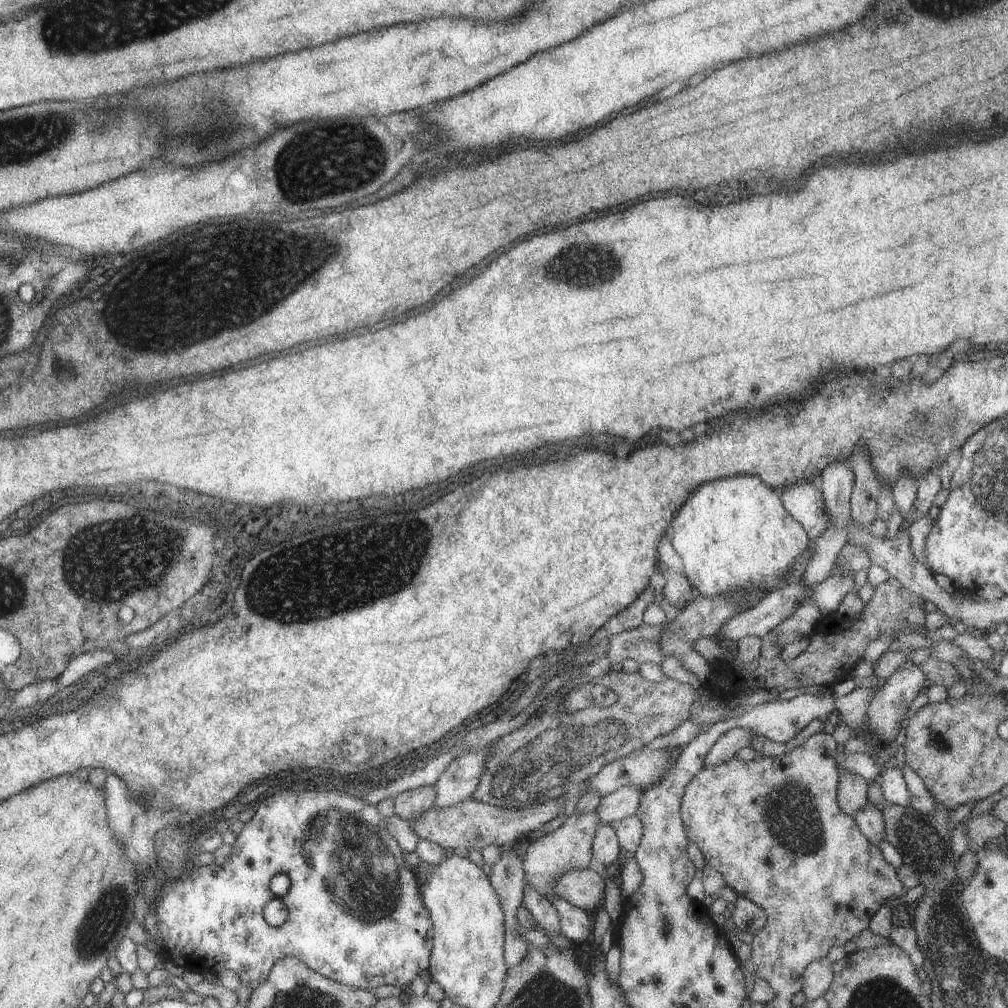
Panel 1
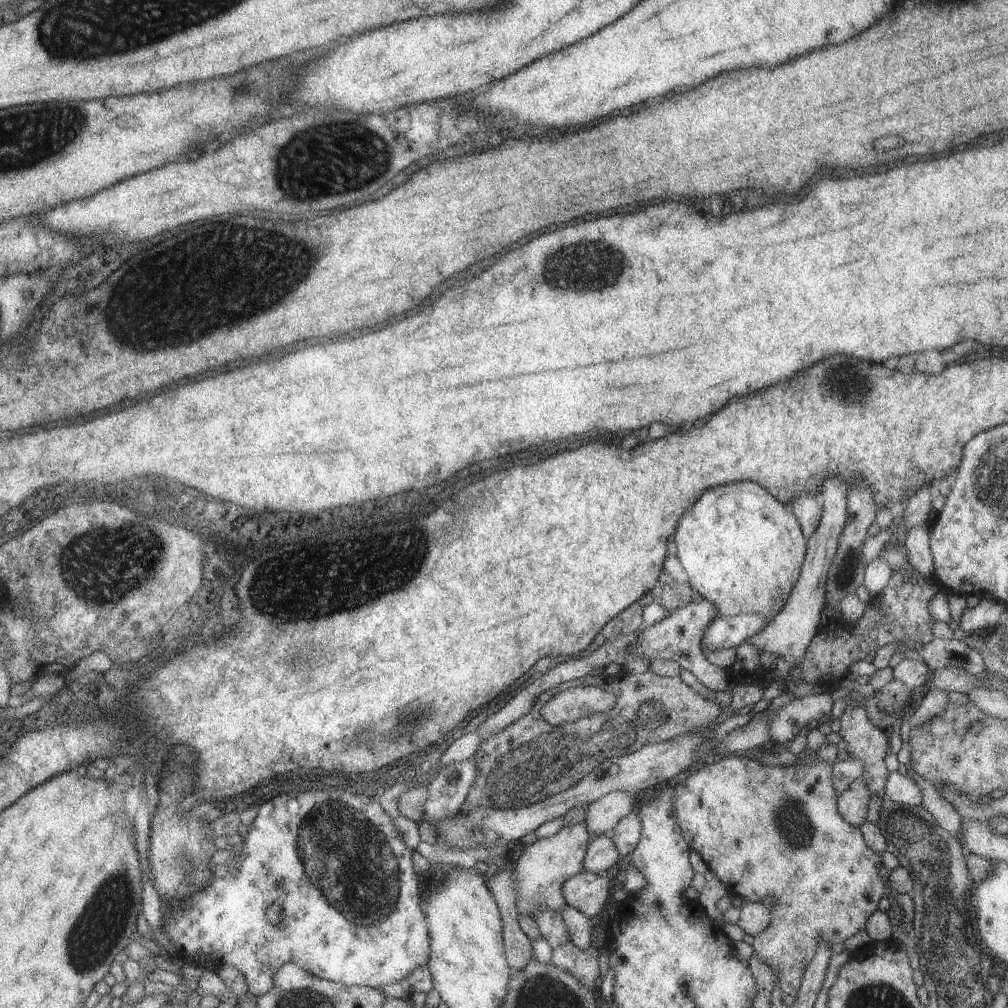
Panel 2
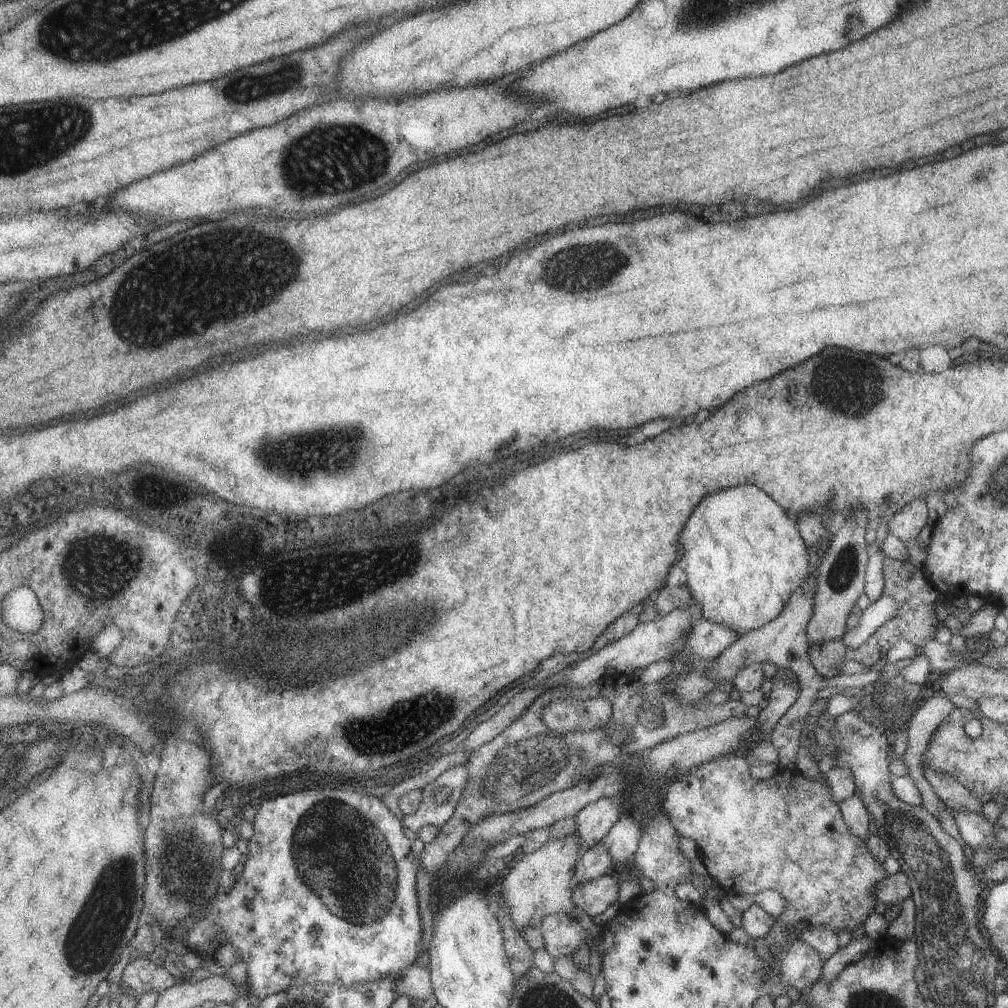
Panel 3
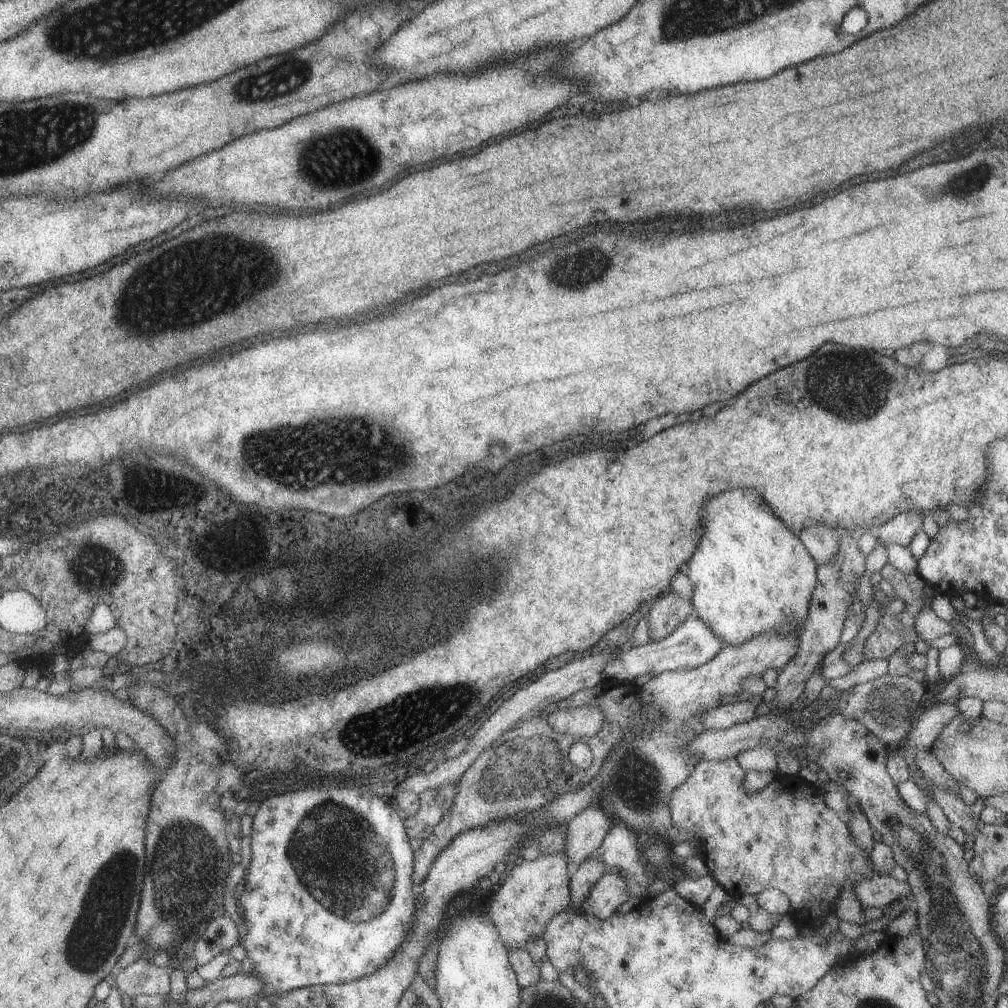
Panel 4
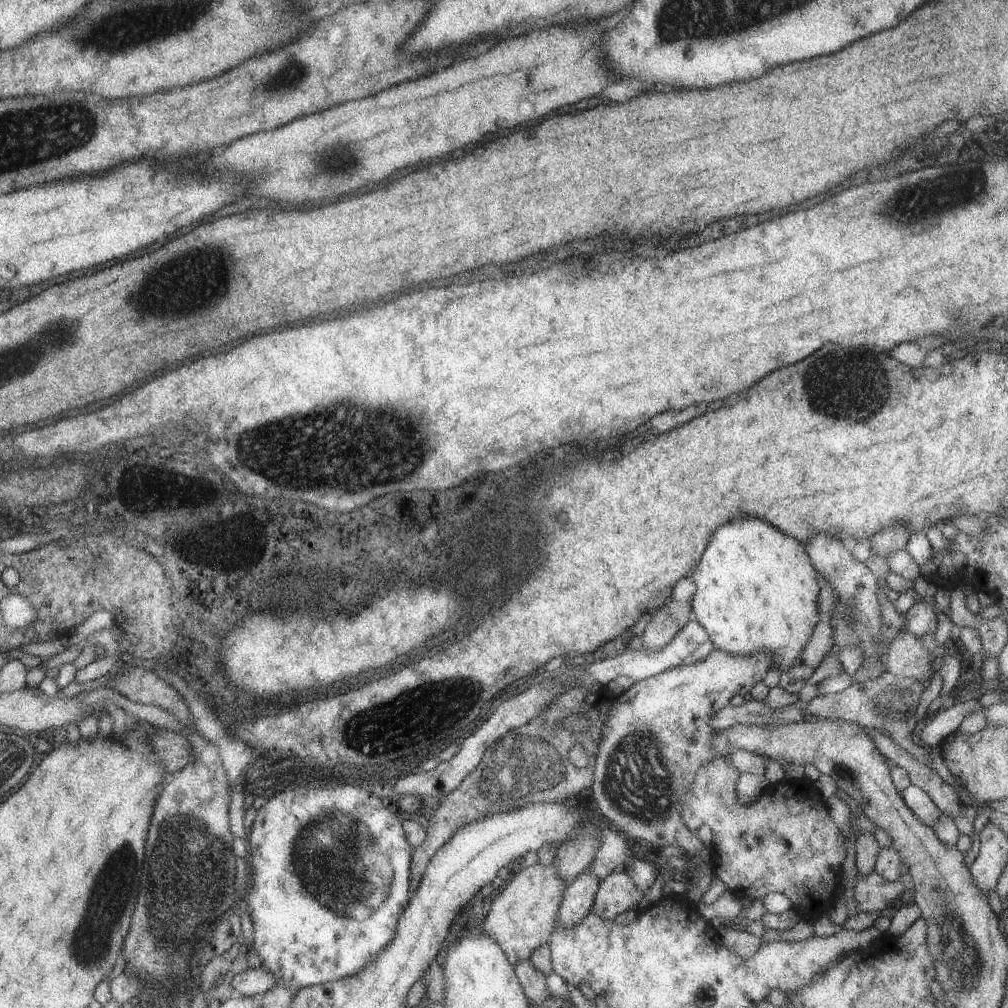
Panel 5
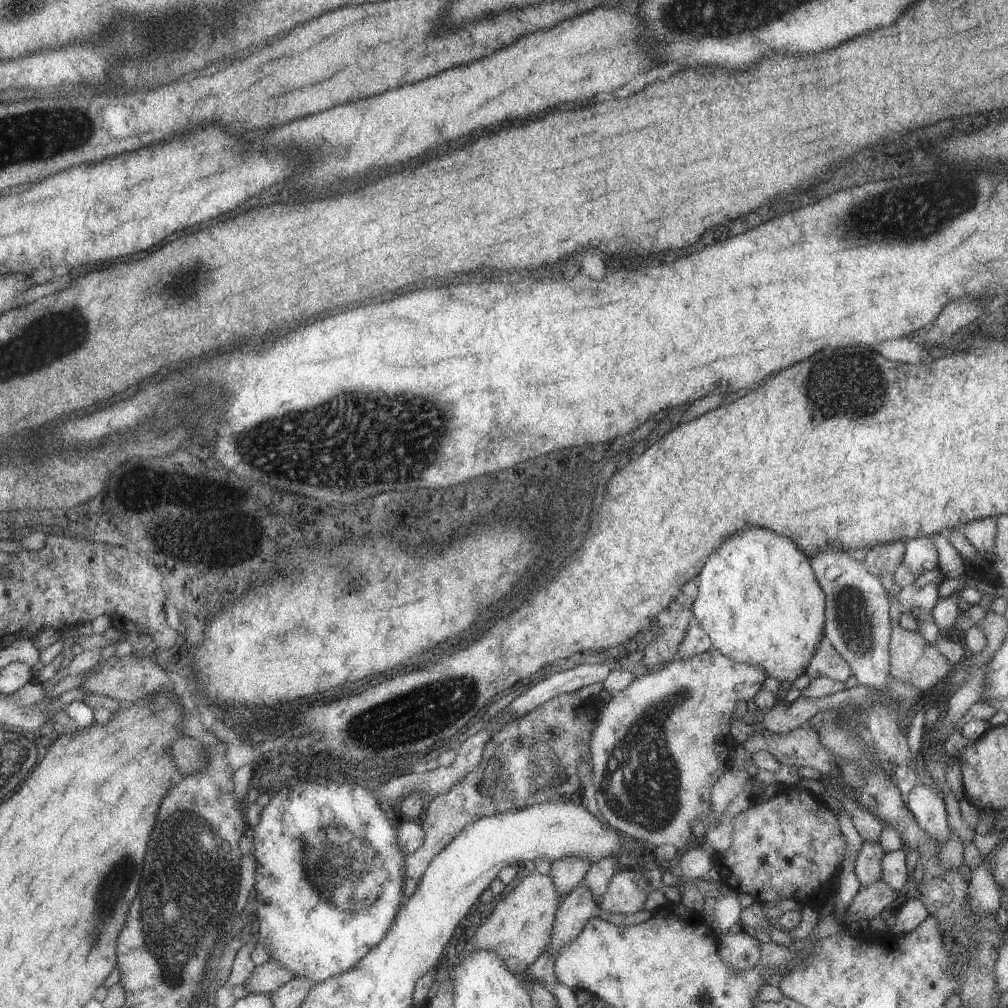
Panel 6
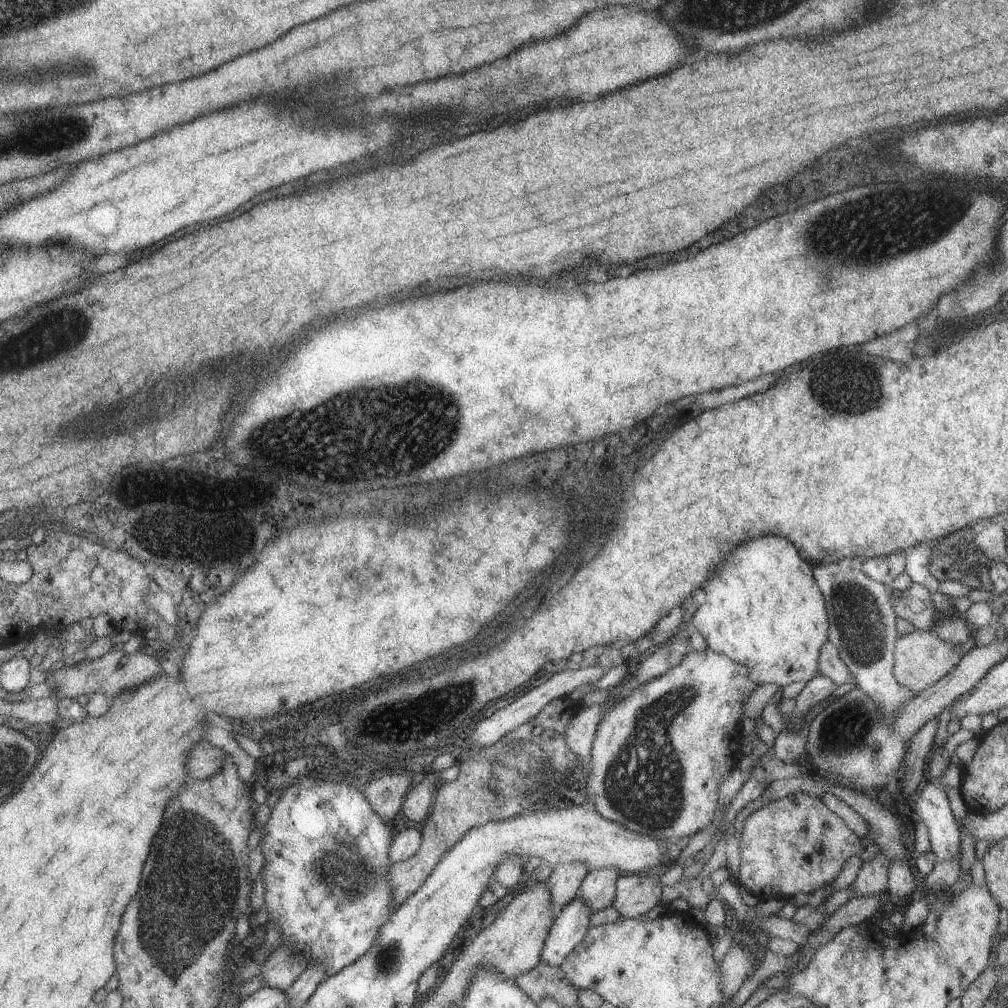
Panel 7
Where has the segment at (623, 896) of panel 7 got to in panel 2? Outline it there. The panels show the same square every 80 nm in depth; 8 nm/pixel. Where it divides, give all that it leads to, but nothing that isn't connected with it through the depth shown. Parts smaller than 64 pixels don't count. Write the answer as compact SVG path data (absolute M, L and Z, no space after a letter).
M580 871L564 882L561 892L567 905L591 919L604 910L611 898L610 888L606 877Z

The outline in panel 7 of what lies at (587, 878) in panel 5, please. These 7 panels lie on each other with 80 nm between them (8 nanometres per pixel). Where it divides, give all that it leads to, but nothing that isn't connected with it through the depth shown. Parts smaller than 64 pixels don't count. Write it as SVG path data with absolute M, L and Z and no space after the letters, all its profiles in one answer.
M579 898L555 912L547 931L539 960L546 965L557 967L585 936L588 929L588 908Z

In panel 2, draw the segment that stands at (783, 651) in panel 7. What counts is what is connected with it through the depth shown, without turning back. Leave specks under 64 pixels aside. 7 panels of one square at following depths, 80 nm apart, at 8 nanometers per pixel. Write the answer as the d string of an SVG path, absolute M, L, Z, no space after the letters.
M735 481L726 485L719 485L702 492L702 495L686 510L678 520L675 532L672 536L676 555L688 576L688 584L695 592L697 598L708 600L715 606L715 617L732 617L733 615L743 613L753 613L761 615L764 619L772 617L779 612L779 609L785 604L795 581L799 578L800 568L804 561L806 552L806 538L800 531L800 526L795 517L780 503L771 496L766 490L763 490L755 481Z

